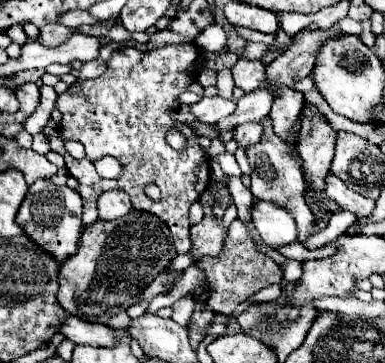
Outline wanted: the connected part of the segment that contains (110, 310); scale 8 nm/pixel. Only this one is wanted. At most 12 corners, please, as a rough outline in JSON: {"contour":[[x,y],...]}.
{"contour":[[132,210],[82,232],[58,304],[106,324],[176,258]]}

